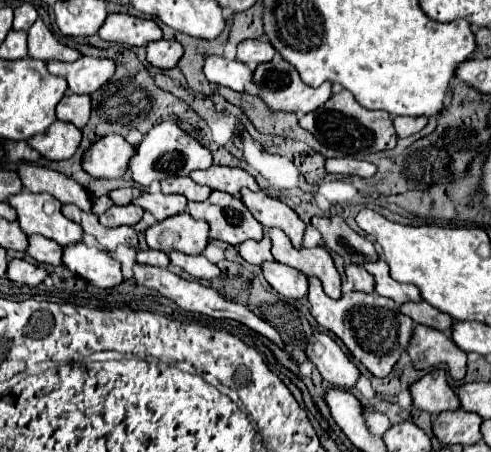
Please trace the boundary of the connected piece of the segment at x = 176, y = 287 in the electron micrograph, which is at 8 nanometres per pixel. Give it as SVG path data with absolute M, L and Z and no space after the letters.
M139 262L133 266L133 280L135 280L139 286L147 286L147 288L157 290L157 292L163 294L167 300L171 300L175 306L179 306L181 310L207 314L207 316L211 316L211 318L231 318L231 320L237 320L237 322L249 326L251 330L255 330L255 332L259 332L259 334L267 336L267 338L273 340L275 344L283 346L281 336L277 334L277 330L275 330L271 324L267 324L265 320L261 320L259 316L255 316L247 306L241 306L241 304L237 304L237 302L225 300L217 290L213 290L213 288L209 288L209 286L203 286L203 284L199 284L199 282L191 282L191 280L185 280L185 278L181 278L181 276L177 276L177 274L173 274L173 272L169 272L167 268L157 268L157 266L139 264Z

